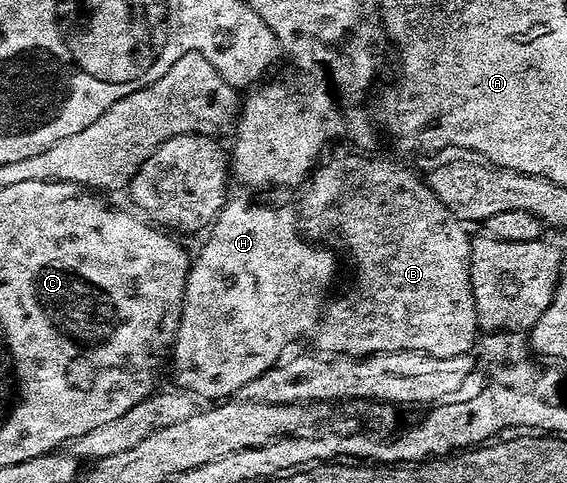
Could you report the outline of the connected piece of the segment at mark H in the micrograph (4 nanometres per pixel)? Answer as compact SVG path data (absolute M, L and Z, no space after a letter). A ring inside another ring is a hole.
M227 200L216 217L215 224L211 226L207 237L208 242L201 247L200 254L194 257L188 270L184 306L180 312L180 326L176 332L176 343L172 347L170 357L173 362L176 360L177 383L188 385L189 390L187 389L187 392L189 394L195 395L197 398L199 398L198 396L209 397L209 402L216 403L221 399L228 399L239 394L241 387L246 383L250 383L250 379L258 379L258 375L262 375L266 370L271 369L285 356L285 354L283 355L284 348L291 341L298 340L303 333L311 334L315 330L320 320L320 314L326 304L324 289L331 287L332 276L336 273L336 257L331 253L331 251L333 252L331 248L313 247L301 236L298 232L298 221L293 210L291 213L288 209L275 209L272 205L251 205L248 201Z

